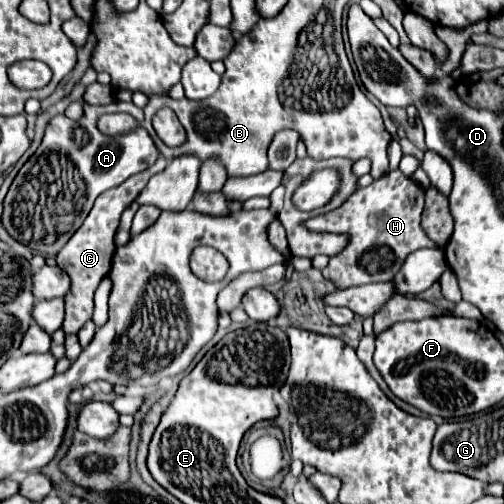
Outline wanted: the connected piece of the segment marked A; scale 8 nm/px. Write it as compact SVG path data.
M122 101L102 107L88 105L84 117L76 123L66 115L56 115L50 119L36 153L14 177L2 203L2 225L10 237L30 247L34 253L56 255L80 229L100 193L118 187L158 159L156 145L142 125L126 135L102 135L96 129L96 119L108 111L124 111L134 115L136 121L144 121L140 107Z

